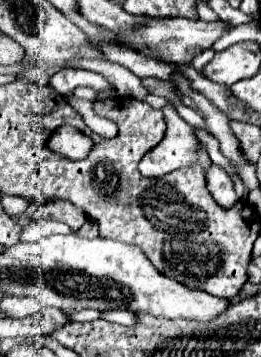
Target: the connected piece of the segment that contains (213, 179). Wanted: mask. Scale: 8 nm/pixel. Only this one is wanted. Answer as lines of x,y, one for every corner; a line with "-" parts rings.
212,164
212,168
206,174
206,182
208,182
210,194
214,196
214,200
222,208
232,208
238,202
238,196
234,192
234,184
232,184
232,180
228,178
228,174
222,168

